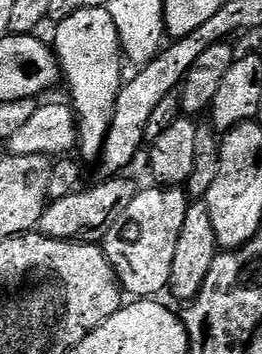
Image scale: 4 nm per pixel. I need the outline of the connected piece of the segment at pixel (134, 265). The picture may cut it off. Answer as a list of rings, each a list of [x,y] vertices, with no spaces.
[[[156,187],[157,189],[142,188],[135,195],[131,207],[110,227],[103,238],[103,248],[109,261],[112,262],[117,276],[126,294],[134,293],[137,299],[153,299],[157,293],[169,289],[171,265],[175,263],[175,247],[179,244],[179,235],[183,232],[183,221],[187,219],[190,198],[185,198],[185,189],[181,187]]]

